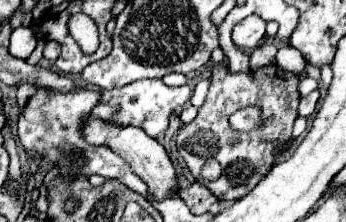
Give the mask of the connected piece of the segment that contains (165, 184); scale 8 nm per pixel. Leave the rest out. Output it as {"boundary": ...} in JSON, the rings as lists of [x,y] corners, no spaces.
{"boundary":[[[88,116],[84,120],[82,126],[82,136],[88,144],[92,146],[106,146],[110,148],[114,154],[118,154],[120,158],[124,158],[128,162],[128,166],[134,170],[134,174],[138,174],[146,184],[150,194],[156,200],[162,200],[168,196],[170,190],[178,190],[178,182],[176,182],[176,170],[166,154],[166,150],[162,148],[160,142],[156,142],[154,138],[150,138],[146,132],[142,132],[140,128],[134,126],[120,126],[120,124],[112,124],[100,118],[92,118]]]}

